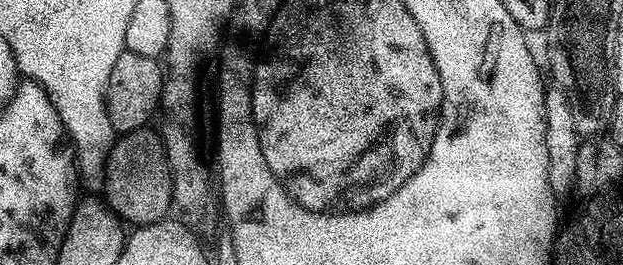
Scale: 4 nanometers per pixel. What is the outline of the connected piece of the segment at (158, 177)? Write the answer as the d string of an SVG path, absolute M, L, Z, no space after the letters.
M142 128L122 133L114 141L109 159L105 161L103 195L105 194L106 199L104 198L104 201L108 209L112 210L122 223L130 222L130 227L133 228L162 221L168 215L165 213L173 206L173 181L169 175L169 162L165 159L165 143L158 131L156 134L155 131L149 129Z

